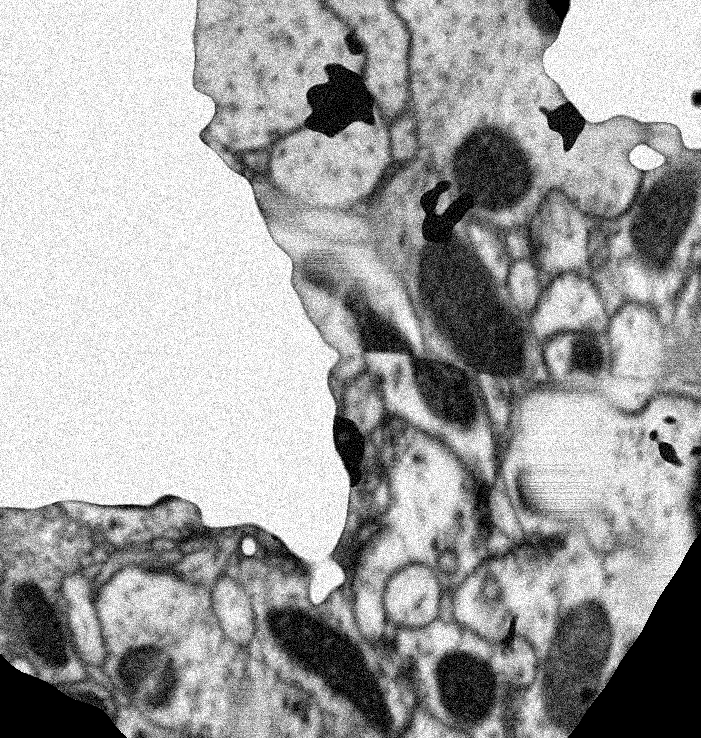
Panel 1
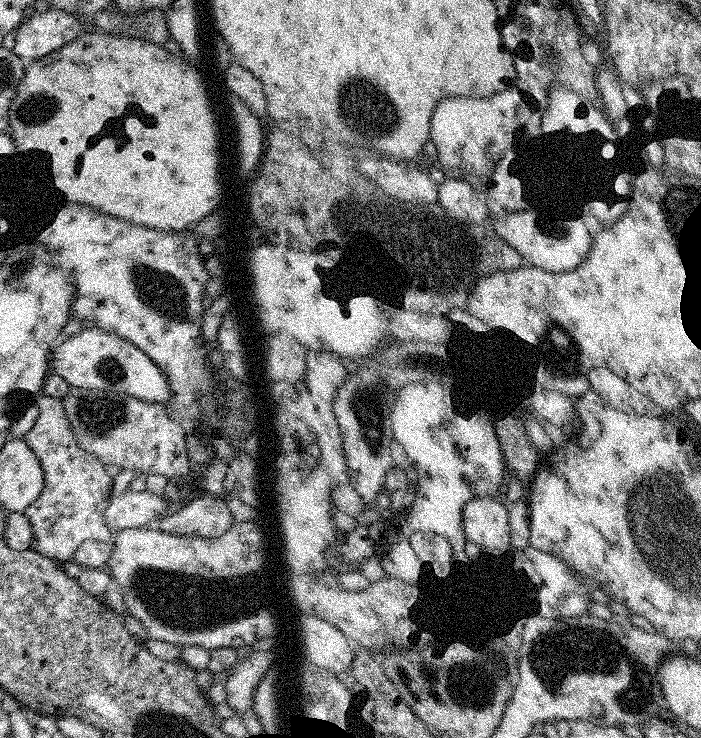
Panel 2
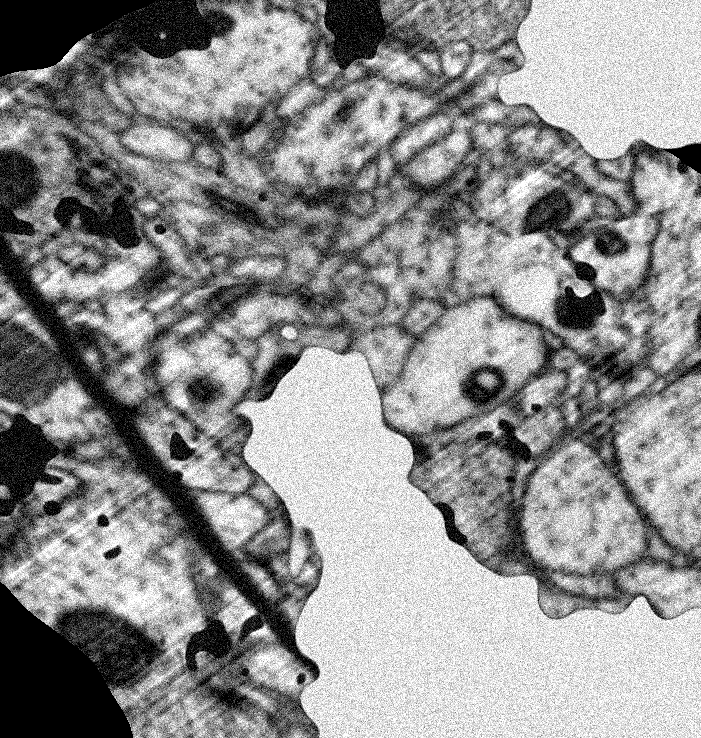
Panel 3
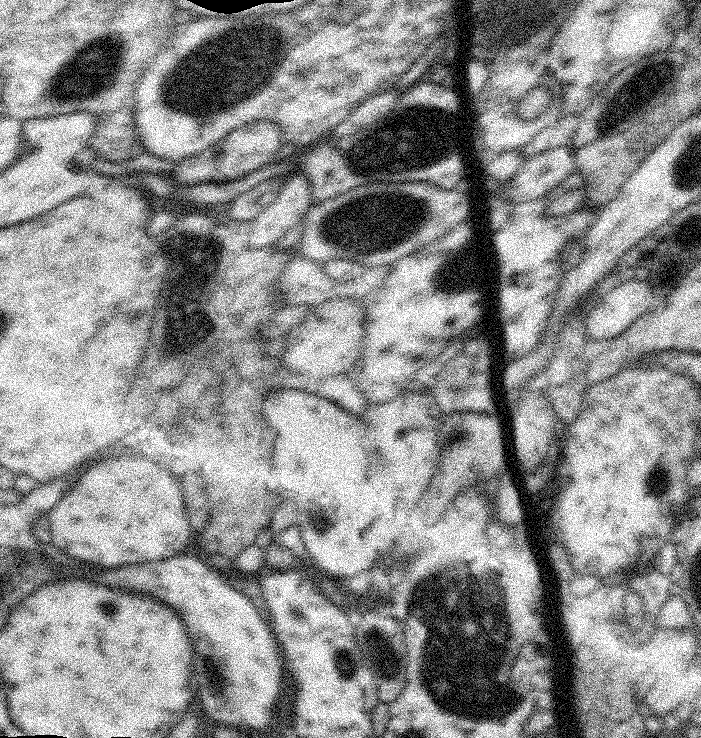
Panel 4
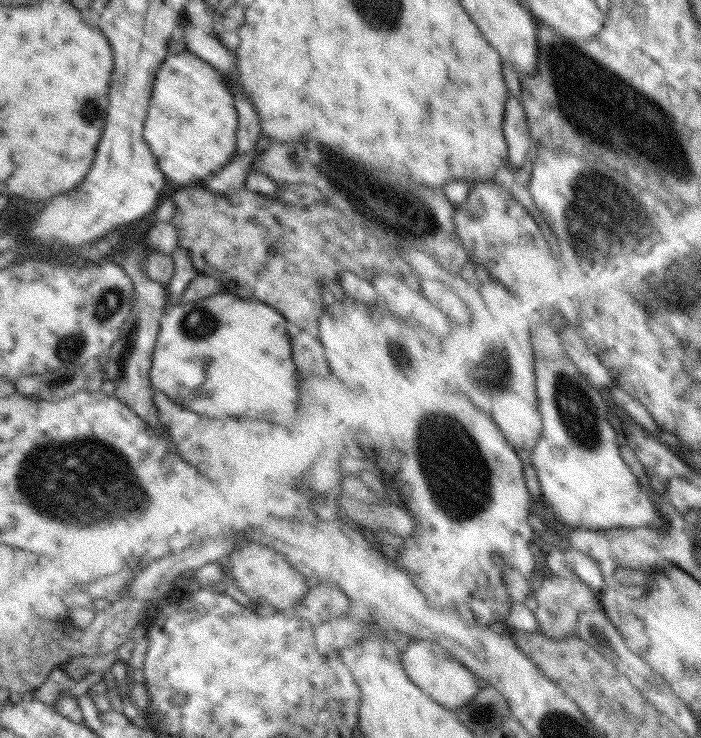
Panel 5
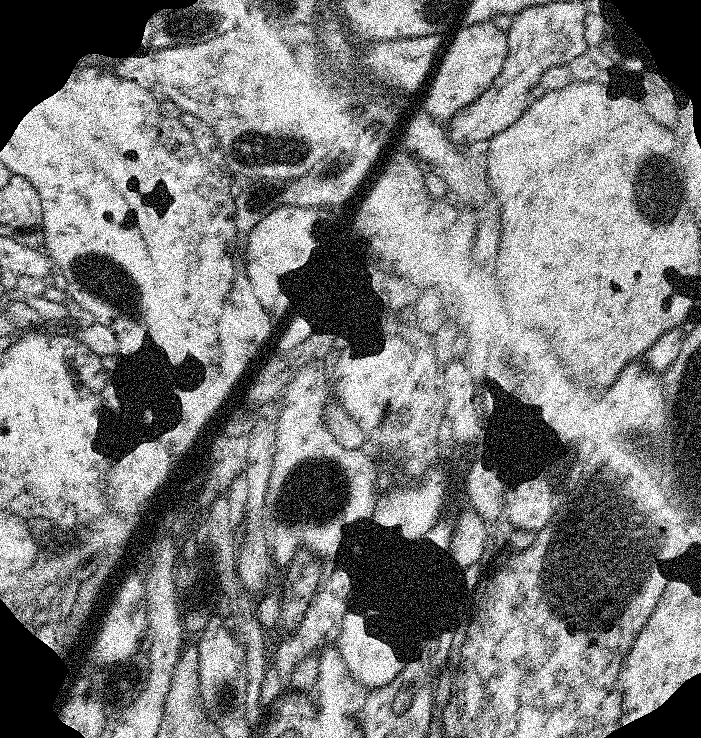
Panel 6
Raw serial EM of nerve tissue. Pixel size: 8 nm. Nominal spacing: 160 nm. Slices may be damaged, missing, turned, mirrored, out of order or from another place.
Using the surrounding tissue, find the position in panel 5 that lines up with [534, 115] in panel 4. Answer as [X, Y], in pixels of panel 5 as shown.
[613, 576]

